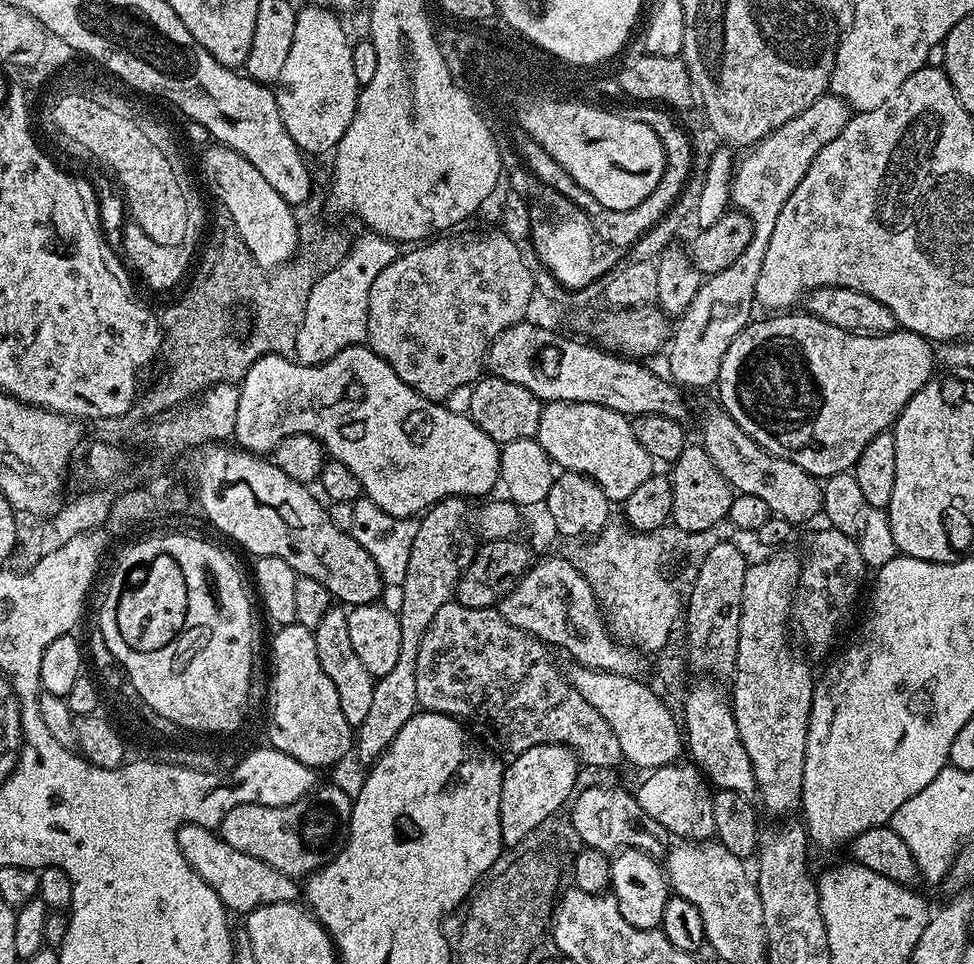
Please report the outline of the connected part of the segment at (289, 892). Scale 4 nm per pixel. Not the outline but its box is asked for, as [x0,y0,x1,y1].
[176,825,298,914]

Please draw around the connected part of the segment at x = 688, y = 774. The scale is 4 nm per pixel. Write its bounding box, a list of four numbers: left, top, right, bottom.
[634,764,715,842]

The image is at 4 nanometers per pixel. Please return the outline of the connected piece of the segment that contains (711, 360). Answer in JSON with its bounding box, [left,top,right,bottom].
[666,94,854,388]

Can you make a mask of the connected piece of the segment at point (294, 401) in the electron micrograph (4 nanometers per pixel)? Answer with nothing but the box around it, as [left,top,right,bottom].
[234,346,501,517]

